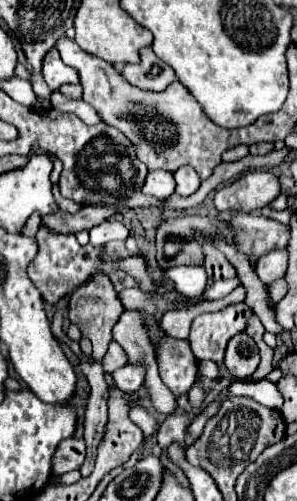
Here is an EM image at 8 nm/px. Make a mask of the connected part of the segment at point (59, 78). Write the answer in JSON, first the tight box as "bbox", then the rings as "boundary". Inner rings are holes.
{"bbox":[42,48,78,90],"boundary":[[[52,48],[46,56],[44,56],[44,64],[42,64],[42,76],[46,80],[46,84],[52,90],[58,90],[64,84],[78,84],[78,72],[74,72],[74,68],[70,68],[68,64],[62,62],[62,58],[58,56],[58,50]]]}

